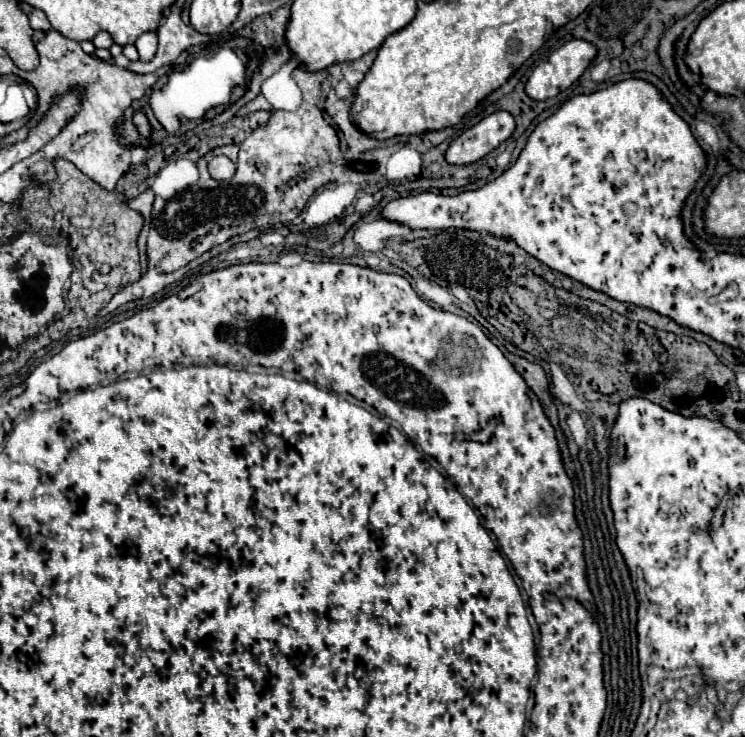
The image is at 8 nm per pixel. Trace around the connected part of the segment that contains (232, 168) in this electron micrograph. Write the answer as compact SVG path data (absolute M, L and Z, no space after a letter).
M214 156L208 162L208 172L214 180L230 180L236 172L236 164L226 156Z

